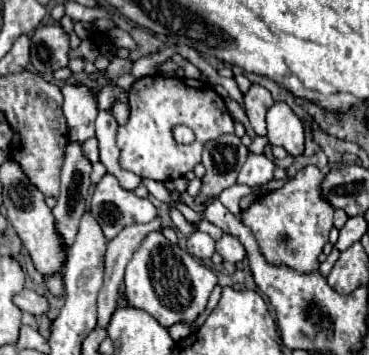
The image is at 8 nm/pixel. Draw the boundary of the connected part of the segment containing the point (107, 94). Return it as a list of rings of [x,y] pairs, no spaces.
[[[107,82],[99,92],[99,110],[109,110],[115,102],[127,102],[127,90],[119,88],[115,82]]]

